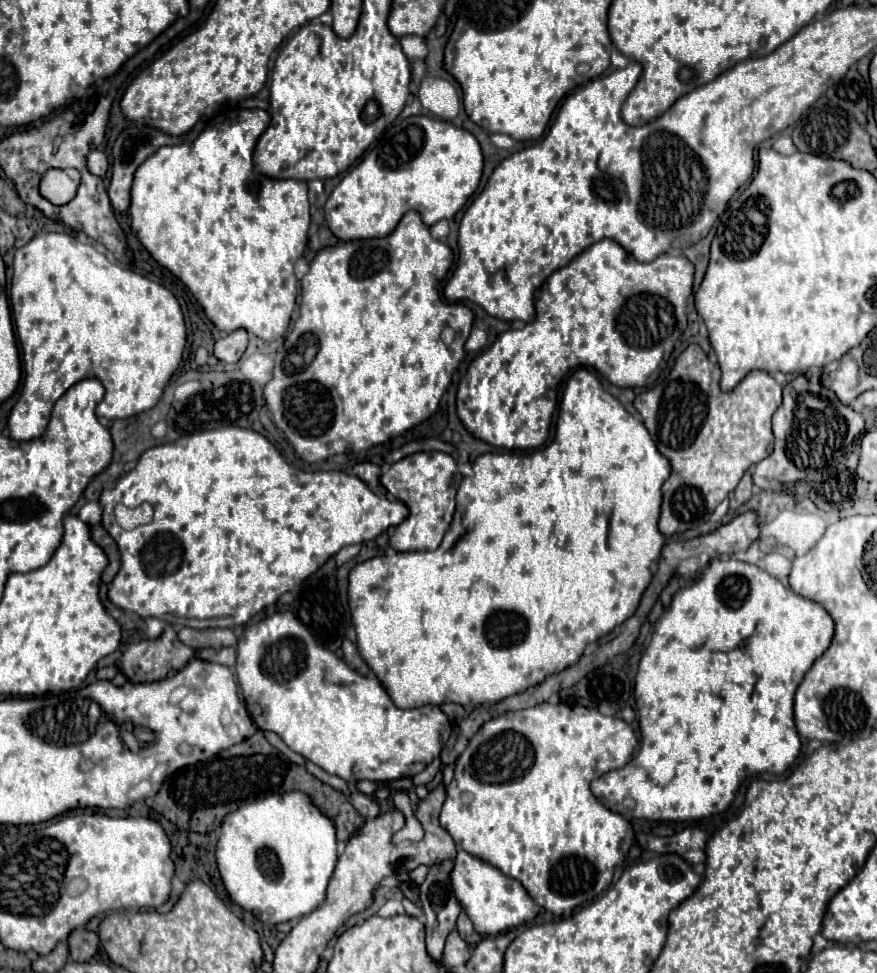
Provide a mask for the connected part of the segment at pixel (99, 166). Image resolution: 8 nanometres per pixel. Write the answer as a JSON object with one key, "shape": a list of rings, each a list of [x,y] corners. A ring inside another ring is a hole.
{"shape":[[[92,150],[88,154],[88,170],[96,176],[104,176],[108,170],[108,160],[100,150]]]}

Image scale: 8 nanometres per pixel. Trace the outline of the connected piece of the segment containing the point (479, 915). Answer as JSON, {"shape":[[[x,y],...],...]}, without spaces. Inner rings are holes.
{"shape":[[[458,850],[456,858],[454,858],[450,882],[454,888],[456,900],[460,902],[464,912],[470,916],[474,930],[482,936],[496,936],[504,930],[522,926],[522,924],[534,920],[540,912],[540,906],[534,904],[534,900],[528,896],[528,892],[522,888],[522,884],[518,880],[508,878],[492,864],[486,864],[484,860],[478,860],[464,850]]]}

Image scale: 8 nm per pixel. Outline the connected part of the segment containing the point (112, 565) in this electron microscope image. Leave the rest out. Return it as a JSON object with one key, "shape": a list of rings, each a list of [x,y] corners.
{"shape":[[[94,526],[92,528],[92,538],[106,552],[106,556],[110,560],[108,566],[106,566],[106,570],[104,570],[104,574],[102,574],[102,582],[104,584],[110,584],[110,580],[116,576],[116,572],[120,568],[120,552],[118,552],[118,546],[114,544],[112,536],[102,526]]]}

